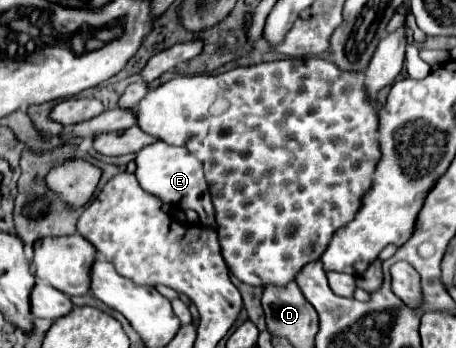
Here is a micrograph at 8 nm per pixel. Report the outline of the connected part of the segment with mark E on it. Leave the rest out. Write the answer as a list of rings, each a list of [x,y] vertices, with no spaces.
[[[159,140],[157,144],[145,146],[137,154],[135,164],[137,164],[135,178],[137,178],[139,186],[145,192],[157,196],[161,202],[175,204],[175,206],[179,206],[183,210],[187,210],[187,208],[195,210],[199,214],[203,226],[209,226],[209,228],[217,230],[211,192],[209,192],[209,188],[205,184],[201,162],[197,160],[197,156],[193,156],[193,152],[189,152],[187,148],[181,148],[181,146],[177,148],[177,146],[171,146],[171,144],[165,144],[165,142]]]

